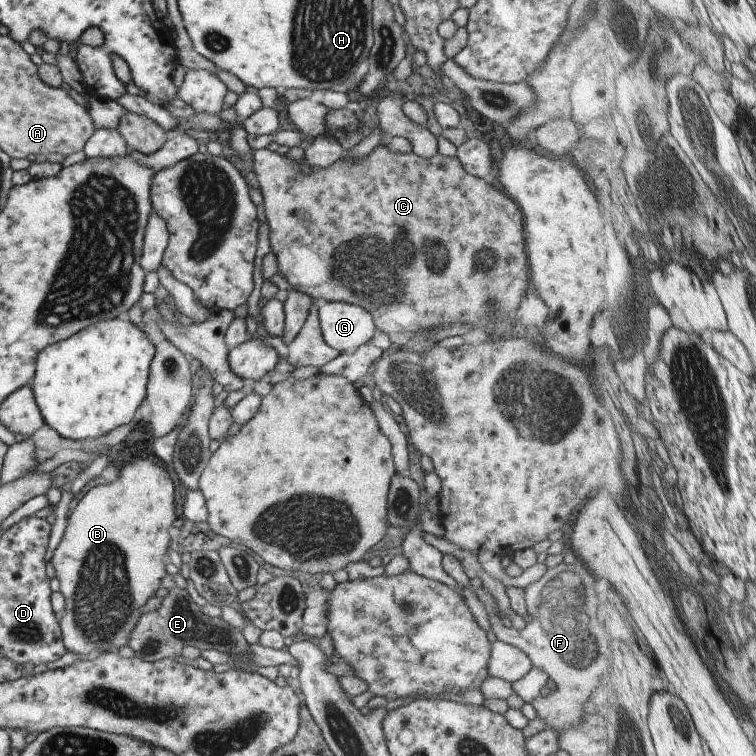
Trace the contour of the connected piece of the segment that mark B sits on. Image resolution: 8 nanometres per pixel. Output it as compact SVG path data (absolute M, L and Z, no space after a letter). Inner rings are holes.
M133 456L116 471L114 481L87 490L66 519L63 535L50 561L59 582L58 591L64 598L63 610L58 613L61 642L65 652L79 656L77 661L80 661L87 660L93 651L101 650L102 655L127 646L129 634L143 614L141 606L155 596L154 592L160 587L160 580L166 574L168 528L175 520L173 484L159 464L148 457Z

